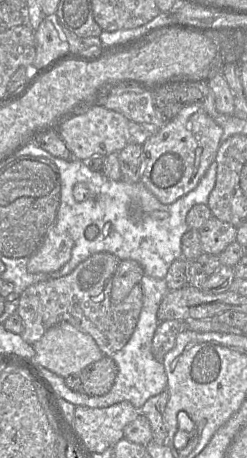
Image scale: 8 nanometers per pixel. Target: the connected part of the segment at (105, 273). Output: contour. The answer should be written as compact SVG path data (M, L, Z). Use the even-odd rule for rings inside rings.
M98 252L98 253L92 254L89 257L87 257L80 264L78 264L78 266L70 274L68 274L66 276L63 276L60 278L51 278L46 281L42 281L42 282L39 282L39 283L36 283L36 284L33 284L33 285L27 287L19 296L19 304L18 304L18 308L17 308L17 313L20 315L21 319L23 320L23 324L24 324L24 330L20 334L22 339L25 342L27 342L28 344L32 345L36 341L40 340L41 337L44 335L44 333L52 326L54 326L60 322L67 322L67 323L71 324L72 326L74 326L75 328L77 328L78 330L89 334L95 340L96 344L98 345L99 349L101 350L101 352L103 353L104 356L111 357L115 352L121 350L129 341L130 337L132 336L132 334L135 330L137 322L139 320L139 316L141 313L142 305L143 305L143 292L142 292L142 287L139 283L139 284L136 284L132 288L130 293L120 303L114 304L111 301L112 279L113 279L113 275L114 275L120 261L121 260L114 254L111 254L109 252Z

